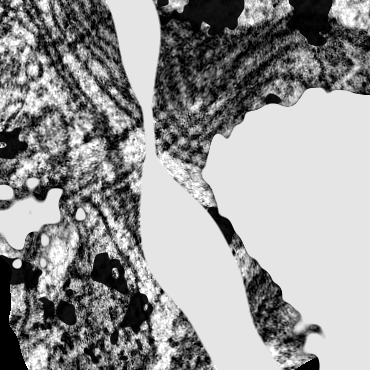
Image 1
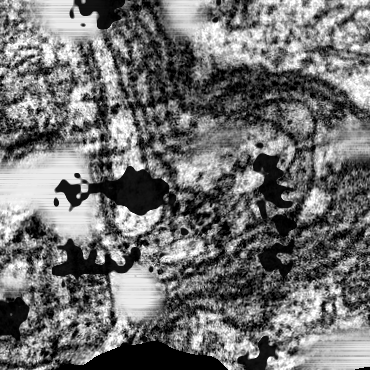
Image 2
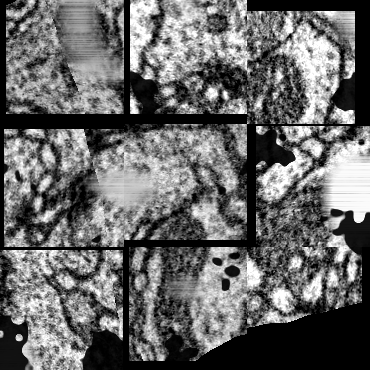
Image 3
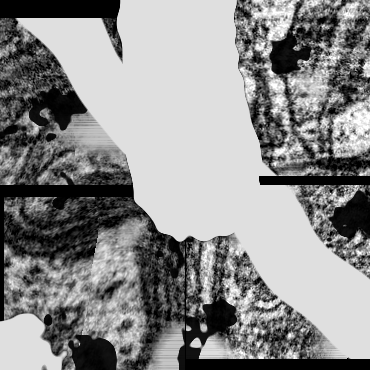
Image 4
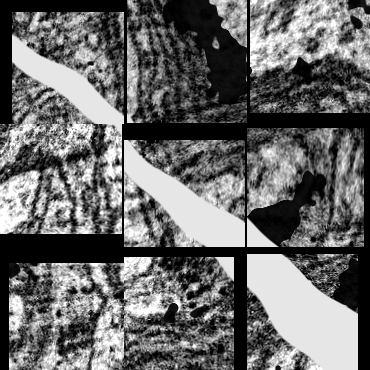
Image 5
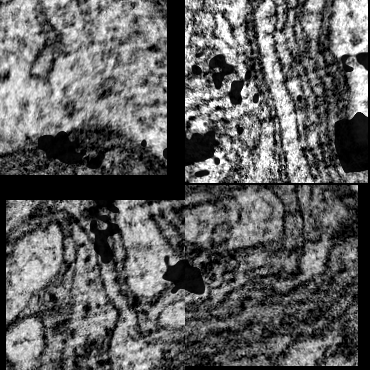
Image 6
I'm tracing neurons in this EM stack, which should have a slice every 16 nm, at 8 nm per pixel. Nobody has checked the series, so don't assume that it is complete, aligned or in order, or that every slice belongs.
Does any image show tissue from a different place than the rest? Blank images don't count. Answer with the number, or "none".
3

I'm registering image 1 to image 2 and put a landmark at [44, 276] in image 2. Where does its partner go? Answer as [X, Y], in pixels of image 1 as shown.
[92, 310]

